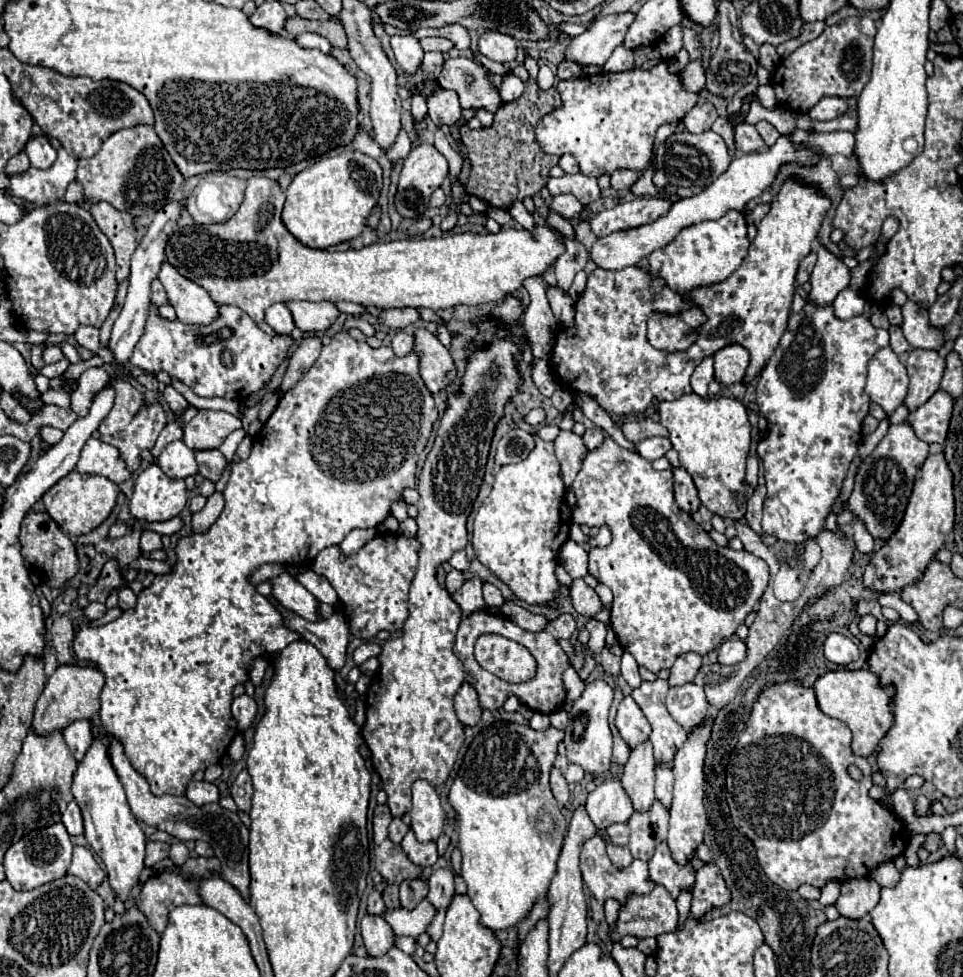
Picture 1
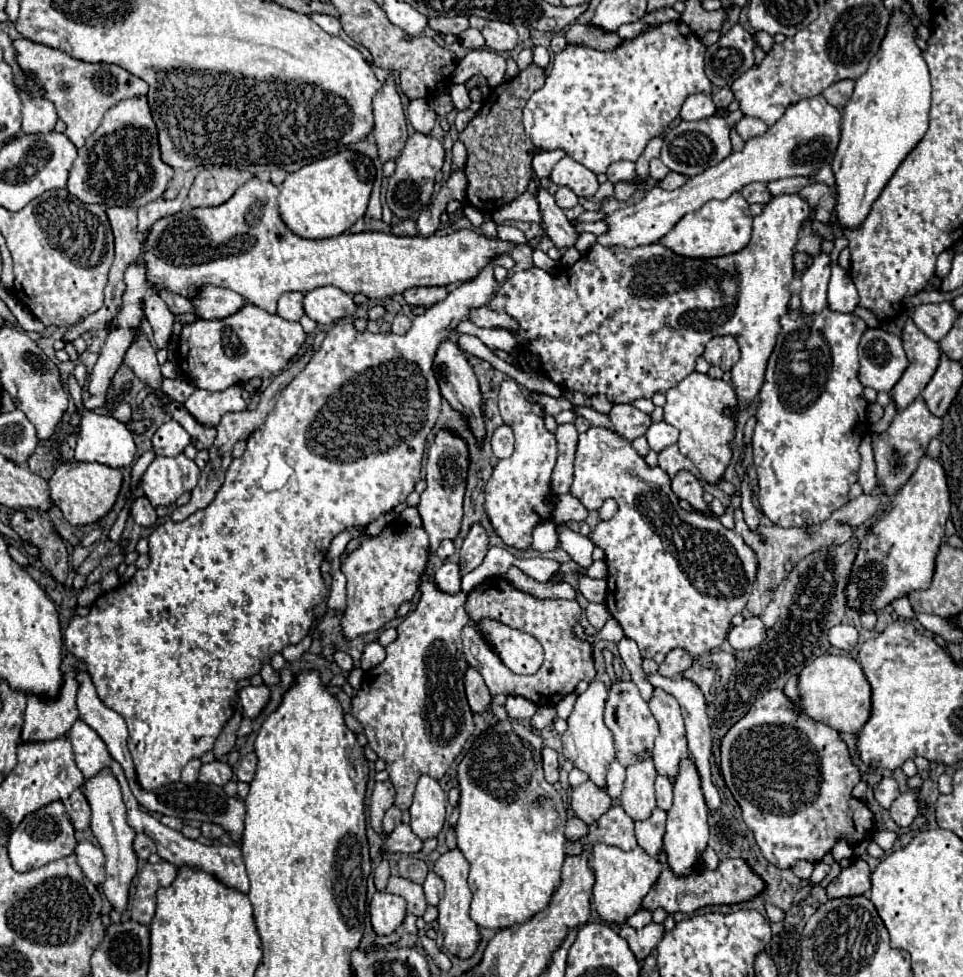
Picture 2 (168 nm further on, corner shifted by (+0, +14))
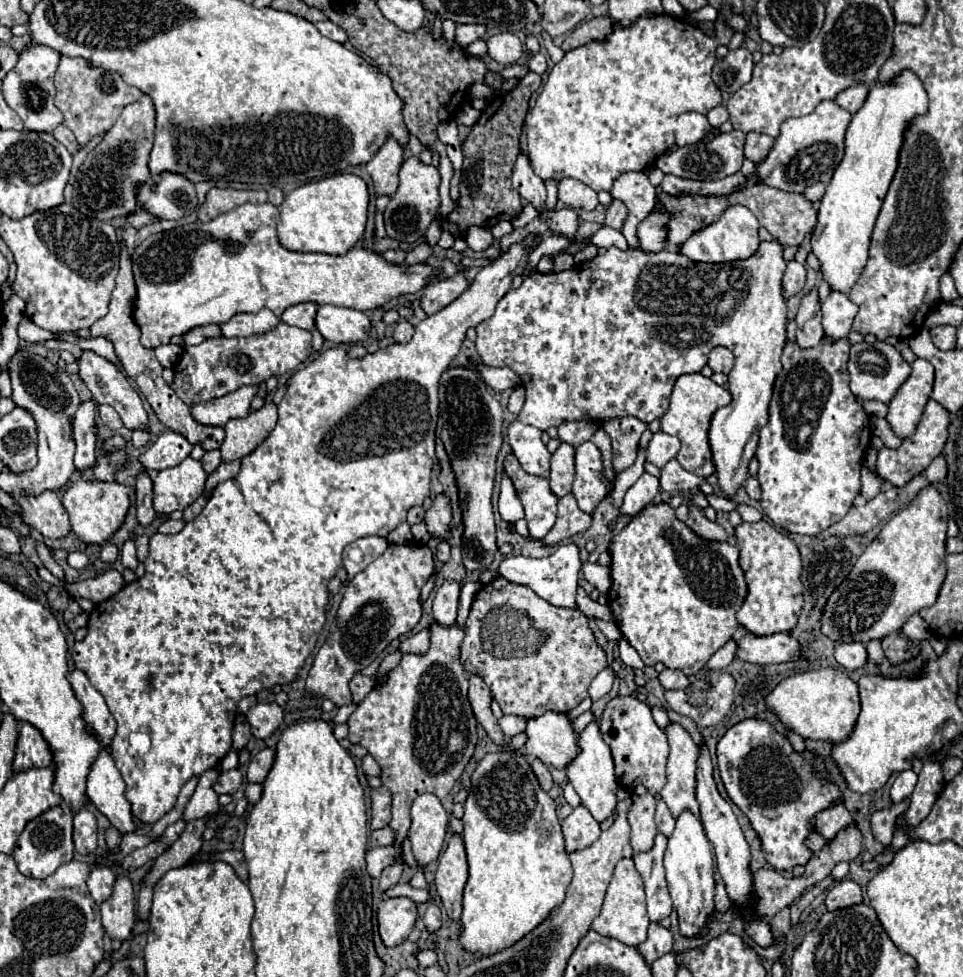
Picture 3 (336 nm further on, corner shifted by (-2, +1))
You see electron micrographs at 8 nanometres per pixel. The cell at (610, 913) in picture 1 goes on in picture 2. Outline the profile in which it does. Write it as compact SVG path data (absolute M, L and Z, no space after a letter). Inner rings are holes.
M650 921L642 929L632 929L630 925L620 925L620 935L628 941L628 945L634 951L638 961L642 961L660 943L664 931L666 931L664 923L654 923L654 921Z

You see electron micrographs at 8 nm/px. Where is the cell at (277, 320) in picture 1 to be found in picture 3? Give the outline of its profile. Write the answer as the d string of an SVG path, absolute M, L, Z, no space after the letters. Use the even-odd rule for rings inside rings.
M304 302L304 304L296 304L284 310L284 314L280 316L282 322L302 328L302 330L312 330L314 328L314 316L316 316L316 304L312 302Z

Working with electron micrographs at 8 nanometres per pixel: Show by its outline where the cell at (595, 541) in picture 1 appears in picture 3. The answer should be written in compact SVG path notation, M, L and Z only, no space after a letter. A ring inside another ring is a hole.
M640 450L636 462L634 462L628 470L624 470L624 472L620 472L620 474L616 476L616 484L614 484L614 490L612 490L612 494L610 494L612 506L616 506L616 508L622 506L622 500L624 500L626 490L642 476L642 472L644 472L644 462L646 462L646 452Z

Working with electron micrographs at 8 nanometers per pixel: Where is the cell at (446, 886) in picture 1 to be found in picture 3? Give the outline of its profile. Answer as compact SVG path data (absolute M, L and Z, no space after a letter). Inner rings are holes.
M430 896L430 904L428 904L428 910L426 910L422 922L426 924L426 928L430 932L436 932L440 928L440 906L438 906L436 898L432 898L432 896Z

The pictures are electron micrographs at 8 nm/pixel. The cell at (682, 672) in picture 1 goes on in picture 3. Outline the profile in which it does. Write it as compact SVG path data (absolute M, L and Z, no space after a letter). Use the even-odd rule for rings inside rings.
M666 668L664 672L660 672L658 678L660 678L660 684L666 690L680 690L680 688L688 688L690 686L690 680L688 680L688 676L682 670Z

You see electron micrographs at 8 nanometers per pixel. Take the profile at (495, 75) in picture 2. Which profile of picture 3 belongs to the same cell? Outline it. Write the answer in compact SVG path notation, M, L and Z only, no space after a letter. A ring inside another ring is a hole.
M512 64L512 66L506 66L498 72L504 80L510 80L510 78L524 78L528 74L528 66L520 66L520 64Z

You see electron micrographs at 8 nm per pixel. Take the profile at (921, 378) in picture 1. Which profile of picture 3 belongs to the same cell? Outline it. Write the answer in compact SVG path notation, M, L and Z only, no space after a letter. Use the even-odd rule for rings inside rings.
M916 358L912 362L912 374L898 388L896 396L888 404L890 410L886 420L890 422L896 436L908 438L914 434L922 410L930 400L932 384L934 384L934 366L924 358Z

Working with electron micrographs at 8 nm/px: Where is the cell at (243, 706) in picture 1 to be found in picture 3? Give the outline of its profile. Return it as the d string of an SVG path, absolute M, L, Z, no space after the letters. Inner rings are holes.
M272 702L272 704L256 704L248 710L246 714L246 722L252 728L252 734L256 738L268 738L284 720L284 712L282 708Z

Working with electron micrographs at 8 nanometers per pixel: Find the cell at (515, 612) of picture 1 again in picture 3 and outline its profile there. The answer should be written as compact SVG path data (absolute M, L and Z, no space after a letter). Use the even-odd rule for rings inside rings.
M578 588L576 608L578 608L584 616L588 616L588 618L598 618L598 620L604 620L604 622L610 622L610 620L612 620L610 608L608 608L608 606L602 606L602 604L598 604L598 602L594 602L594 600L590 600L588 594L586 594L582 588Z

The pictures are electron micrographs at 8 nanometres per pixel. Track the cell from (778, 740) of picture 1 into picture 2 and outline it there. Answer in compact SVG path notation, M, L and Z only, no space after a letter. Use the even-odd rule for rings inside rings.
M778 689L764 693L750 707L750 711L722 737L720 769L726 787L738 801L744 823L754 833L762 855L780 869L788 869L802 859L810 863L820 861L840 837L846 837L852 845L870 837L874 815L860 799L854 799L850 793L860 781L860 771L850 761L848 747L836 729L796 711L794 703L788 701L788 697Z

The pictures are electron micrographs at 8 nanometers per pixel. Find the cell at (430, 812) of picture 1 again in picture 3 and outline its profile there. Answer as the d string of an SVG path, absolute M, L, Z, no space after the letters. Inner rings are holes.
M422 794L414 800L408 838L420 866L426 866L438 858L446 836L446 826L448 814L434 794Z

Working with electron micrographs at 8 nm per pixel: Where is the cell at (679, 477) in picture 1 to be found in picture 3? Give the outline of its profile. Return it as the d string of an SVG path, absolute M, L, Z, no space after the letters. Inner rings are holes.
M690 504L688 508L690 508L690 516L688 516L688 520L686 520L686 526L688 526L688 528L692 528L698 536L702 536L702 538L706 538L706 540L718 540L718 542L726 542L726 540L728 540L726 530L724 530L720 524L708 520L708 518L704 516L704 510L702 510L702 508L698 508L698 506L694 506L694 504Z

